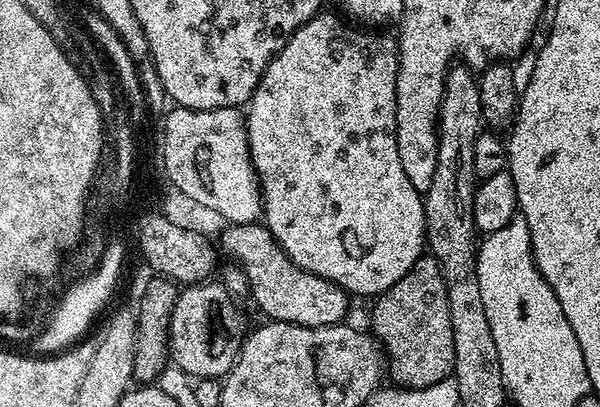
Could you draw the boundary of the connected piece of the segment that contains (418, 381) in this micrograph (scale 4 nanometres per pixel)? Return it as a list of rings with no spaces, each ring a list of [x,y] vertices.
[[[430,254],[419,257],[405,274],[389,290],[385,290],[380,296],[374,297],[371,308],[370,331],[379,341],[385,353],[385,368],[389,373],[392,385],[405,388],[424,388],[433,386],[437,382],[448,379],[455,371],[455,351],[453,350],[453,322],[449,322],[449,298],[445,278],[441,274],[441,266],[438,260]]]

